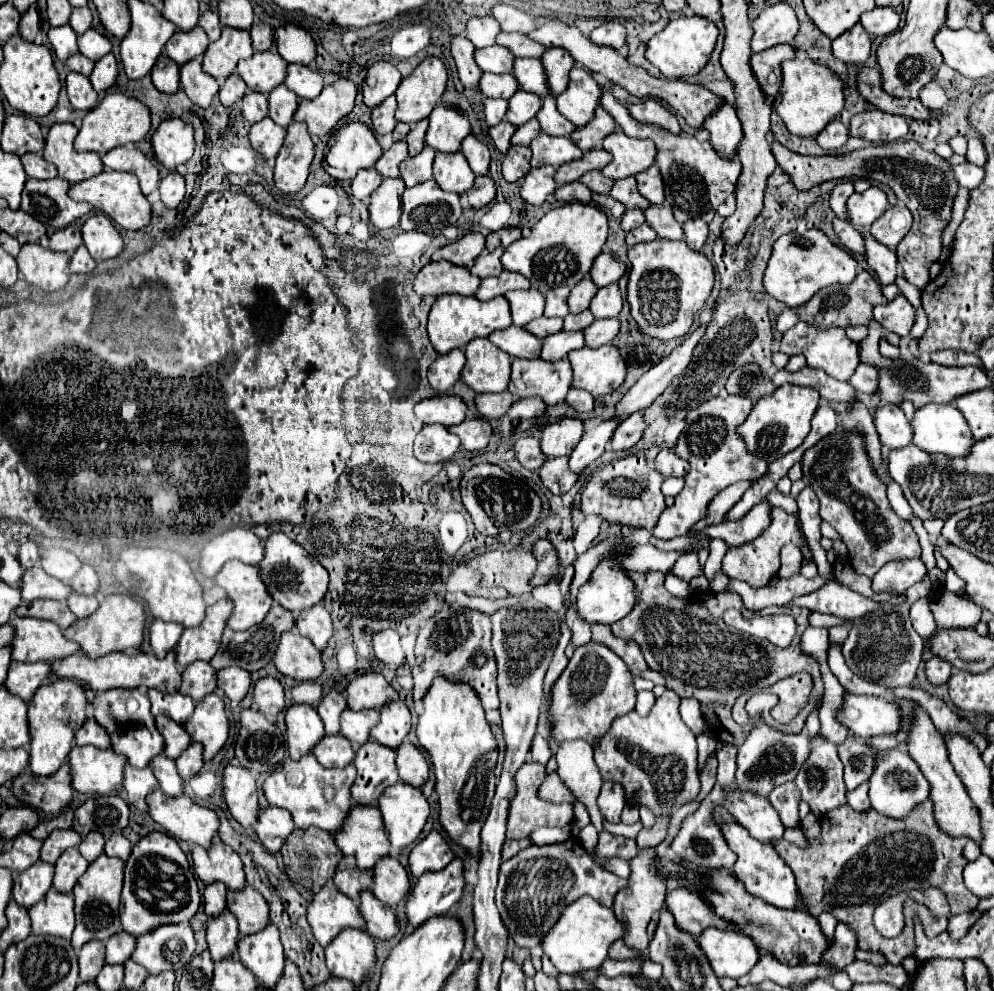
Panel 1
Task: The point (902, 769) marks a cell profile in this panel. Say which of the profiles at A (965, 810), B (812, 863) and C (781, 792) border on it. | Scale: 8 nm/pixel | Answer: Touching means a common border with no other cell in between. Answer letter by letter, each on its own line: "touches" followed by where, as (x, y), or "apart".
A: touches (921, 772)
B: touches (896, 818)
C: apart

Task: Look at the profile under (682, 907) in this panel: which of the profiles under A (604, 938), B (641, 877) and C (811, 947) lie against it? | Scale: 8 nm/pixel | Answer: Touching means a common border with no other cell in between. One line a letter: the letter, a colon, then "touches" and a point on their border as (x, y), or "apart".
A: apart
B: touches (665, 898)
C: touches (720, 915)

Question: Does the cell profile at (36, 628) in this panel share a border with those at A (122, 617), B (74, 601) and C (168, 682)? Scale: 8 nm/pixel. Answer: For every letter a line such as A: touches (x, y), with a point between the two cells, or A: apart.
A: touches (71, 640)
B: apart
C: touches (66, 656)

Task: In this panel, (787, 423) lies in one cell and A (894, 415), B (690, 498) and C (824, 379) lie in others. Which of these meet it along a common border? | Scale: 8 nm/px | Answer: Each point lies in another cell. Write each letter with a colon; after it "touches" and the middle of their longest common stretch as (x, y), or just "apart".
A: apart
B: touches (744, 440)
C: touches (802, 385)

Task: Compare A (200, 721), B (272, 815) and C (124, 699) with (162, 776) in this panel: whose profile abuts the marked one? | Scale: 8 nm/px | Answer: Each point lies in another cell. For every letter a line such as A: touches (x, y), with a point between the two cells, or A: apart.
A: apart
B: apart
C: touches (153, 757)

